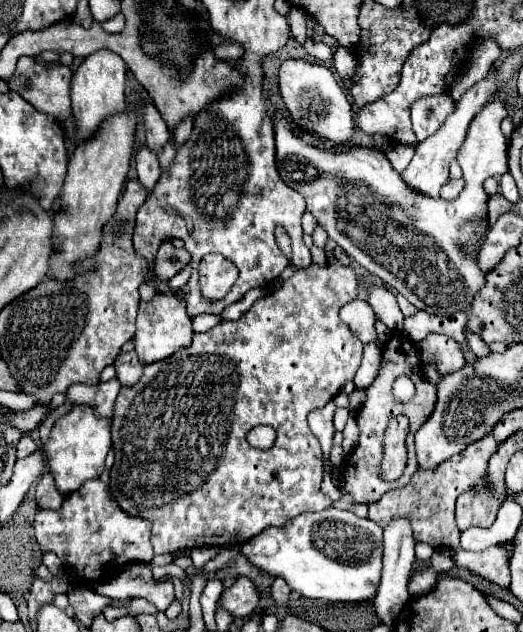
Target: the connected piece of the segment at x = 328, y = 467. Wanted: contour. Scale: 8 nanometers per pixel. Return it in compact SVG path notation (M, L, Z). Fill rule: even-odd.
M330 457L326 459L323 482L320 491L322 491L325 495L328 495L333 502L338 501L341 497L340 490L332 483L332 461L330 461Z

